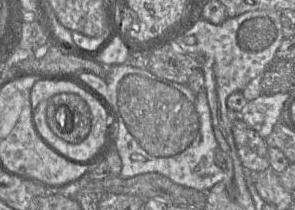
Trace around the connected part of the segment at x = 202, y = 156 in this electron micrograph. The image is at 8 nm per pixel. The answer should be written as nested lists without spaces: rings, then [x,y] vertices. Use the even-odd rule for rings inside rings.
[[[128,63],[107,66],[105,81],[110,103],[118,117],[119,129],[116,149],[122,161],[119,177],[128,179],[144,173],[160,173],[176,184],[208,192],[226,175],[214,161],[219,147],[214,136],[211,112],[205,92],[193,92],[186,84],[159,77],[148,69],[133,67]]]

